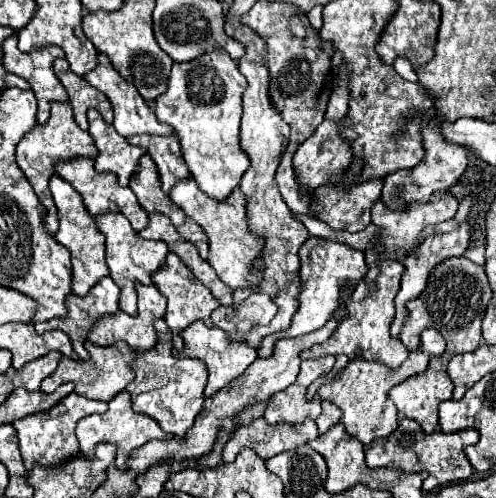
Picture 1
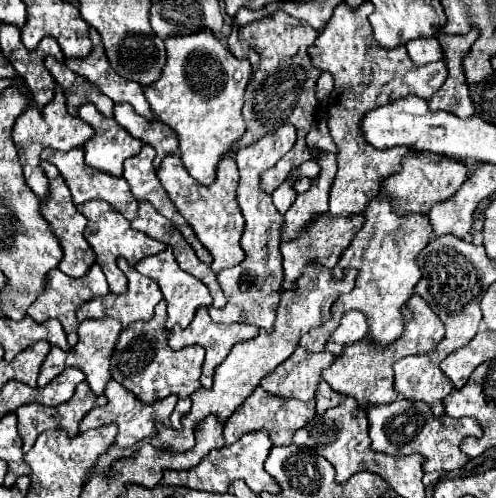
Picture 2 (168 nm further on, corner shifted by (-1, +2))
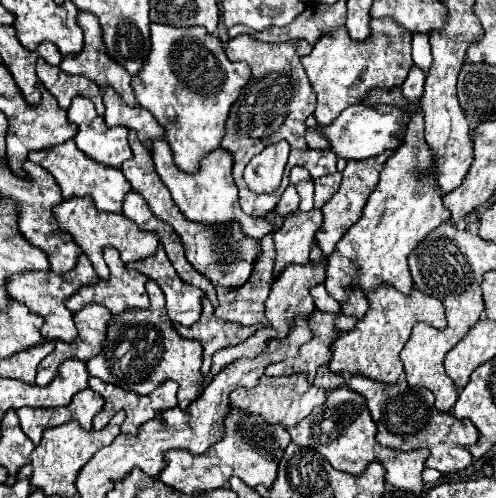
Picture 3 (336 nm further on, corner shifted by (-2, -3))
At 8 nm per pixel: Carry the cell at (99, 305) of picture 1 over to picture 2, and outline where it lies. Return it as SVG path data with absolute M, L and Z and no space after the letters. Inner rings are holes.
M94 263L94 265L90 267L90 271L88 271L84 277L80 277L80 279L70 279L70 277L64 275L60 269L54 269L54 271L50 271L50 275L46 277L44 293L36 299L36 303L32 303L32 307L28 309L28 315L30 315L34 321L38 321L38 323L44 323L44 321L48 321L48 319L58 319L58 321L62 323L66 335L68 335L70 347L74 347L74 345L78 343L78 333L76 333L76 329L78 329L76 309L78 309L84 301L92 299L94 295L106 295L106 291L110 293L108 283L106 283L106 277L104 277L102 269L98 267L98 263Z

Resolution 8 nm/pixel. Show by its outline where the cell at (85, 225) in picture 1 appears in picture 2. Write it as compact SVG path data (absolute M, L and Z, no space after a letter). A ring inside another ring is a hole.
M40 161L40 167L42 167L42 171L46 173L48 183L50 183L50 195L48 195L48 199L40 201L40 213L42 213L42 217L48 221L52 233L54 233L54 237L58 239L58 243L60 243L60 247L62 247L62 253L64 253L64 257L62 257L58 269L60 269L62 273L70 275L70 277L82 277L82 275L86 275L86 271L88 271L90 265L94 263L92 247L90 247L90 245L86 243L86 239L82 237L82 231L84 231L84 227L86 227L86 217L80 215L80 213L76 211L76 205L70 201L68 185L66 185L66 181L62 179L62 175L58 175L58 169L56 169L52 163L48 163L48 161Z

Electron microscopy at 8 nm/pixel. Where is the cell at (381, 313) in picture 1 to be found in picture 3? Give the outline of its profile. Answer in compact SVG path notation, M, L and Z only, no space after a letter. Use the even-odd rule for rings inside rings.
M419 108L405 132L405 142L387 160L379 176L379 184L363 208L361 220L345 232L345 236L337 242L335 252L329 256L325 288L339 304L345 304L355 288L369 294L383 284L389 284L403 294L411 294L413 280L407 264L409 254L429 232L451 218L447 208L443 208L443 194L435 194L431 180L427 180L427 174L423 172L423 168L427 168L427 160L431 160L431 150L423 144L423 114Z

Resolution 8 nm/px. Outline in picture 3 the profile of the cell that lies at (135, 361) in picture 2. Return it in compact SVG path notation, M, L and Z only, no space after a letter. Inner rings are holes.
M149 280L147 284L147 294L151 300L151 308L131 310L123 312L123 316L113 316L107 328L105 348L99 356L87 362L87 372L101 378L103 382L115 384L141 396L147 396L163 382L173 380L179 384L179 408L187 412L189 404L201 394L205 382L201 374L203 346L197 340L187 340L175 332L171 320L167 320L165 296L153 280Z

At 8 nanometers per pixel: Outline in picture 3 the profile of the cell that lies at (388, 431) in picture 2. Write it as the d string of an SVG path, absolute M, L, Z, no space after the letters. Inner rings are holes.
M351 376L349 388L367 400L371 418L377 424L377 442L381 446L399 452L429 448L431 454L427 458L427 468L435 468L445 474L459 472L471 464L467 446L477 442L477 428L471 424L471 420L459 420L449 412L437 412L431 392L423 388L409 388L405 378L391 388L383 388L383 384L371 384L371 380L363 380L363 376Z

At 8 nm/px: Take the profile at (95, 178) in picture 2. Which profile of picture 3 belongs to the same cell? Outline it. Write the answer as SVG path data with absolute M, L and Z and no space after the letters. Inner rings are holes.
M67 140L65 144L49 148L49 150L31 152L29 160L35 162L35 164L41 164L45 170L49 170L53 174L53 178L57 180L57 184L59 184L65 200L89 196L99 210L123 212L123 200L125 200L127 192L131 190L131 186L127 184L123 172L117 170L117 168L111 168L111 166L103 166L99 162L93 162L91 158L87 158L77 148L77 144L73 140Z

